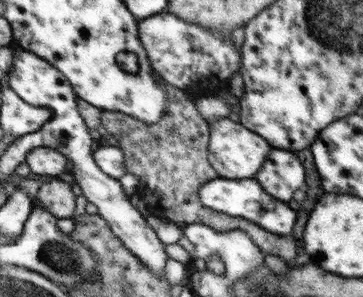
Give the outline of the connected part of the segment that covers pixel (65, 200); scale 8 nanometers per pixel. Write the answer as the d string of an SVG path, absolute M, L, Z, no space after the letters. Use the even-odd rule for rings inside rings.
M57 177L50 182L40 183L33 198L33 208L48 210L57 219L72 218L76 210L76 199L70 178Z

